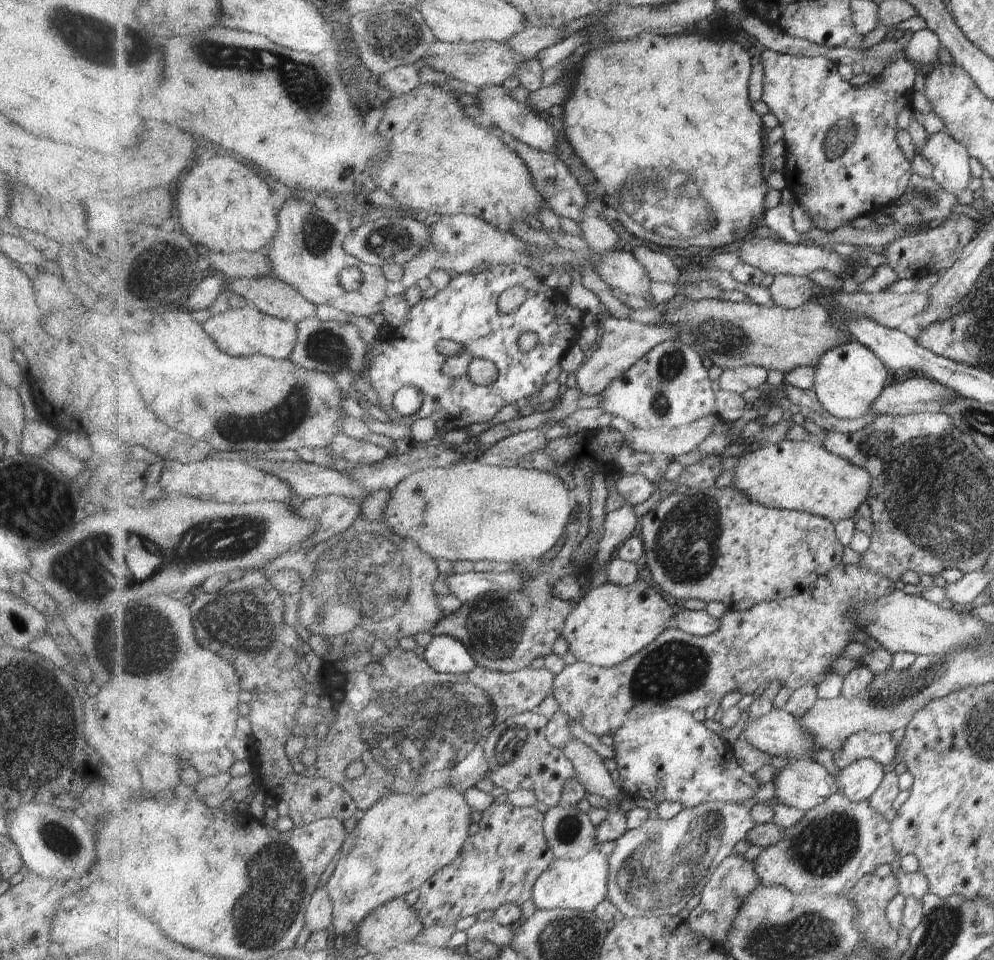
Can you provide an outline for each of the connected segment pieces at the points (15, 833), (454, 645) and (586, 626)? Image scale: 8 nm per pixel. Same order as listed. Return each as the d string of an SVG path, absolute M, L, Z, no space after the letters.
M33 802L19 803L5 815L7 836L17 846L23 867L43 878L79 878L94 861L92 834L73 812Z
M451 635L434 637L425 647L424 659L433 670L447 674L467 674L478 664L467 647Z
M638 580L629 586L607 583L591 589L573 610L562 636L577 661L601 668L619 666L647 648L667 629L674 627L676 611L667 604L653 582Z

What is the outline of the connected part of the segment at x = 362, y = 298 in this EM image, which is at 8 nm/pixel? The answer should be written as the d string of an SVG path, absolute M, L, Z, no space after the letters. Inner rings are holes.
M291 198L283 208L279 208L281 216L279 216L280 230L276 234L275 241L267 248L261 250L269 259L269 266L272 268L272 274L284 280L286 283L292 284L306 299L313 304L327 304L335 307L341 312L357 315L360 317L373 316L375 312L382 312L384 298L389 297L387 292L388 280L385 278L381 267L368 265L355 255L349 254L345 250L344 242L347 240L351 229L351 217L353 212L345 212L345 210L323 211L315 208L311 202L305 200L297 200ZM355 266L362 273L361 286L356 291L348 292L341 286L339 282L339 272L343 268Z

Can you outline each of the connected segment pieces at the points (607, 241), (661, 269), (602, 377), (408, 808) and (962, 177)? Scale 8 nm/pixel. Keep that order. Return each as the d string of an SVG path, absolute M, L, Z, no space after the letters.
M585 210L583 213L582 223L579 224L582 230L582 236L597 253L604 251L612 251L613 249L625 247L623 242L619 239L619 234L609 226L604 216L592 213Z
M641 246L631 253L637 259L637 262L645 267L652 281L676 284L680 274L683 273L683 268L677 264L676 260L671 260L665 254L659 254L651 248Z
M609 314L601 321L601 324L604 328L602 339L597 343L592 355L575 372L579 390L591 396L601 395L611 382L628 371L642 356L645 356L658 344L677 340L676 328L667 322L665 324L643 324L638 322L637 319L631 321L613 317Z
M456 786L438 787L431 794L419 796L390 794L380 798L375 805L366 810L353 832L345 839L334 872L325 886L334 902L332 934L335 941L339 936L343 936L344 932L355 930L356 926L377 907L419 889L432 876L455 861L471 836L469 828L473 822L473 810L464 792Z
M942 131L928 135L927 141L921 148L915 149L914 147L914 154L922 156L930 162L932 166L931 178L935 179L943 190L954 194L955 198L957 198L956 195L965 188L976 190L976 181L974 181L969 174L967 161L969 160L969 156L967 151L954 138L947 136L947 134Z

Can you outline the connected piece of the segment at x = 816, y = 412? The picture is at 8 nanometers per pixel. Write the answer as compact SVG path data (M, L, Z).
M787 382L773 388L780 388L785 398L789 399L791 403L799 406L800 412L803 414L804 418L812 420L825 431L839 431L842 433L857 432L859 429L862 429L865 425L870 425L881 416L875 413L869 413L856 419L842 419L831 414L823 404L821 404L814 389L803 390Z

